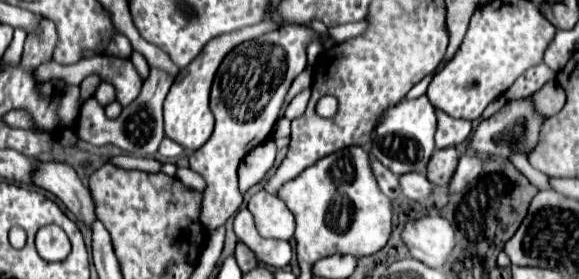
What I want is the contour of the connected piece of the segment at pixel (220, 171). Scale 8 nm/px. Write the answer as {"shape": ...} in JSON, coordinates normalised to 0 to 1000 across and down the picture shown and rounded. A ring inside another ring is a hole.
{"shape":[[[494,90],[480,111],[459,118],[442,147],[425,147],[404,168],[383,219],[363,341],[363,391],[373,419],[373,455],[366,491],[352,527],[328,548],[328,606],[349,627],[356,649],[345,792],[356,821],[373,821],[387,806],[418,735],[418,699],[411,677],[408,606],[421,556],[456,513],[470,477],[497,341],[497,319],[511,269],[528,240],[528,161],[535,147],[535,111],[522,90]]]}

